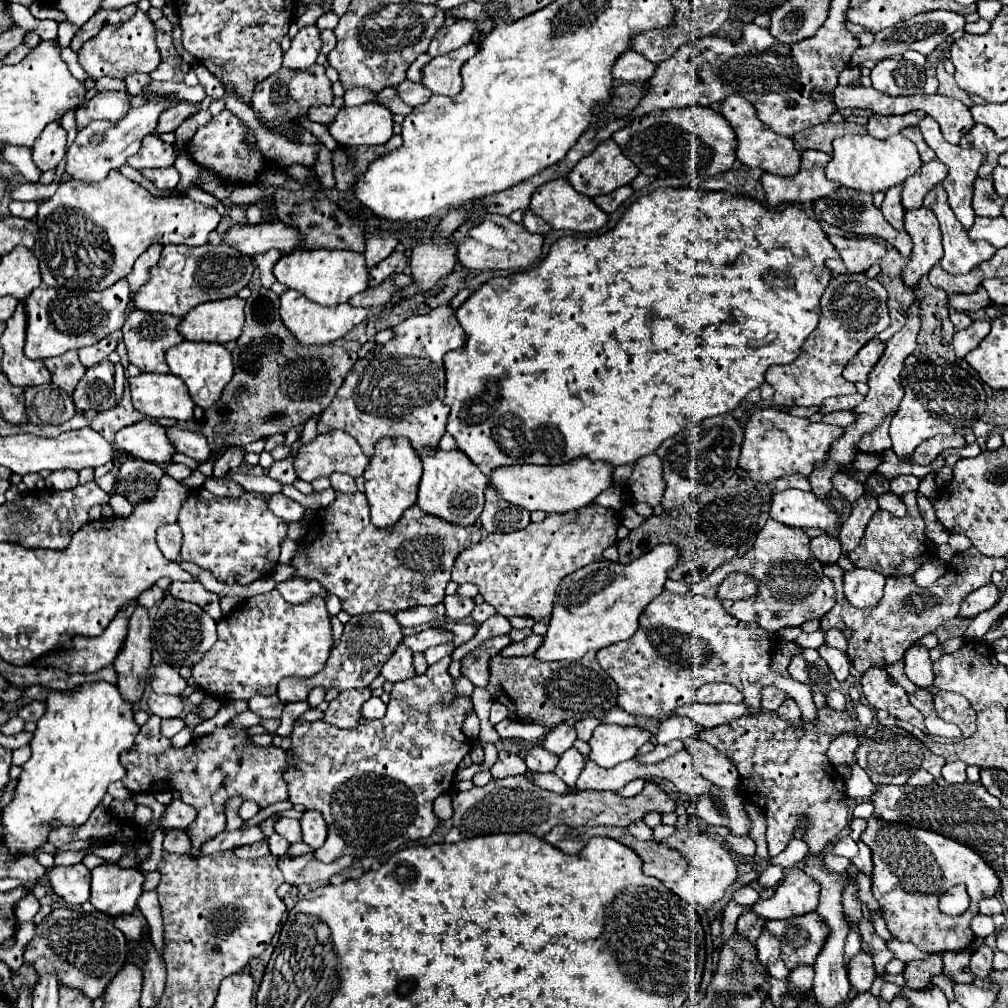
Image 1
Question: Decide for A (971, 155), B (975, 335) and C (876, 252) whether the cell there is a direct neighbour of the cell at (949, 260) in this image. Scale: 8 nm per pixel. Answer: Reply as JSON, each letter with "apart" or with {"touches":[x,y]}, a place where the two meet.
{"A":{"touches":[952,209]},"B":"apart","C":"apart"}

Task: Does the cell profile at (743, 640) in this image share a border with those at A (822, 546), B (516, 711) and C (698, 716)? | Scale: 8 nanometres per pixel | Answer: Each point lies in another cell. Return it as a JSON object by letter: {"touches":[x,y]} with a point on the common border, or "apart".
{"A":"apart","B":{"touches":[608,676]},"C":{"touches":[682,705]}}

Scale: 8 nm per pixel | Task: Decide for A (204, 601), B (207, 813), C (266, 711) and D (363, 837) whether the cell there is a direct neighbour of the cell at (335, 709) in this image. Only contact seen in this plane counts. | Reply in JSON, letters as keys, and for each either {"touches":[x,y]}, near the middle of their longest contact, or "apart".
{"A":"apart","B":"apart","C":"apart","D":{"touches":[340,727]}}

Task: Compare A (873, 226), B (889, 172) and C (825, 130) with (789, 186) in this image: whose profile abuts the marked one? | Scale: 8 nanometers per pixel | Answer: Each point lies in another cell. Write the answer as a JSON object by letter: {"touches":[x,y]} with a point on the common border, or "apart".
{"A":{"touches":[826,196]},"B":{"touches":[826,175]},"C":{"touches":[817,150]}}

